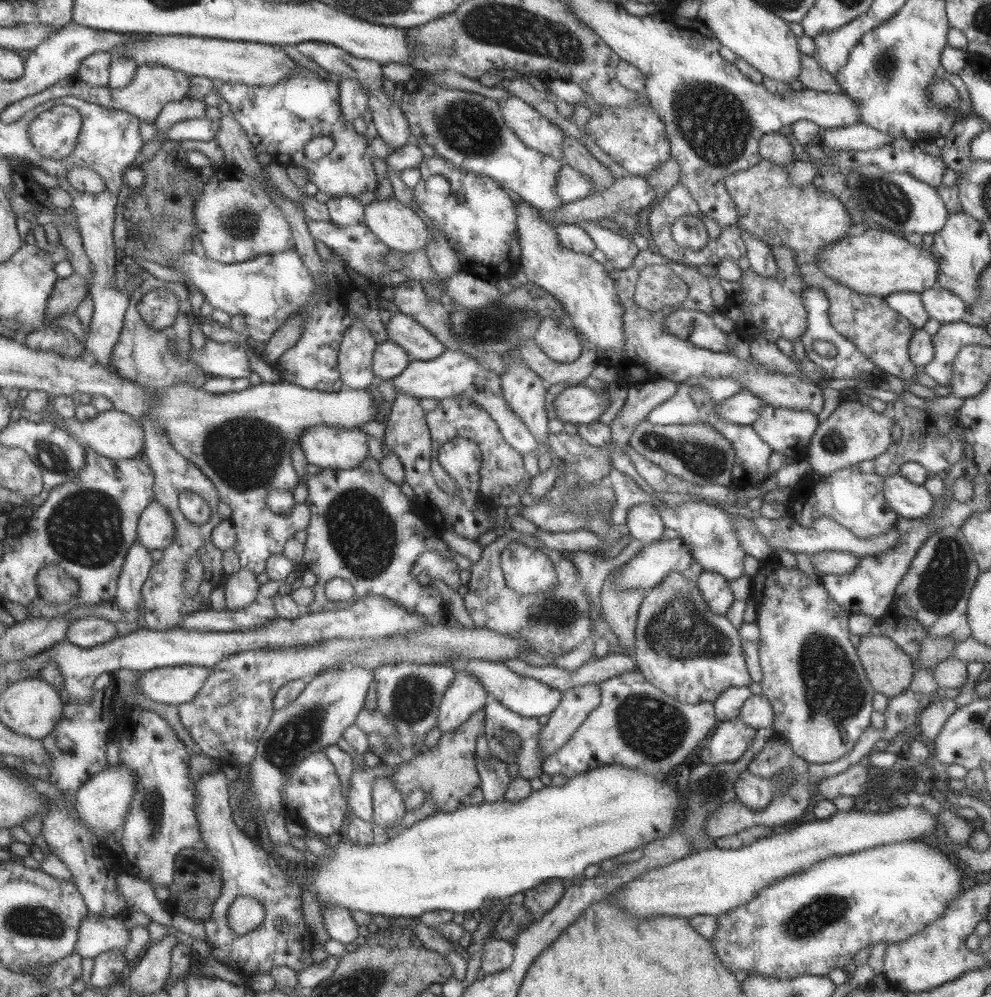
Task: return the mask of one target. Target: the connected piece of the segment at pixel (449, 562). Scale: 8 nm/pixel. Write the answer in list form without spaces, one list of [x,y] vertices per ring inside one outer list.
[[[423,551],[417,558],[416,562],[410,568],[410,575],[415,582],[418,582],[421,585],[427,587],[427,584],[430,583],[430,580],[442,580],[449,588],[457,591],[460,587],[459,583],[459,569],[455,562],[452,559],[452,553],[448,558],[443,558],[438,554],[438,552],[433,551]]]

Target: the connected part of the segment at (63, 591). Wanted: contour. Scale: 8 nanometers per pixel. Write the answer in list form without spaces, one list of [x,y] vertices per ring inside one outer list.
[[[58,564],[42,568],[36,584],[46,601],[52,603],[64,603],[80,593],[79,583]]]

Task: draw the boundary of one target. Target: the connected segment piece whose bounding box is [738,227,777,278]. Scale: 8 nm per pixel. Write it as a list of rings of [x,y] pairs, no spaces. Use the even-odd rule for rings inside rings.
[[[741,227],[738,228],[740,239],[745,245],[746,258],[749,262],[749,268],[755,271],[755,274],[769,278],[777,274],[777,265],[773,261],[773,254],[763,241],[757,240],[755,235],[744,231]]]

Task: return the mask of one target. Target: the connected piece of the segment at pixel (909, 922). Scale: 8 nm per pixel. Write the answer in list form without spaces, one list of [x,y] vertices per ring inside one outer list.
[[[922,841],[880,844],[859,852],[836,854],[805,871],[775,881],[756,892],[747,904],[718,916],[715,934],[709,942],[721,964],[732,974],[744,970],[746,974],[777,978],[827,975],[833,968],[844,970],[865,946],[905,940],[937,920],[950,900],[964,890],[961,883],[961,868],[949,860],[946,852]]]

